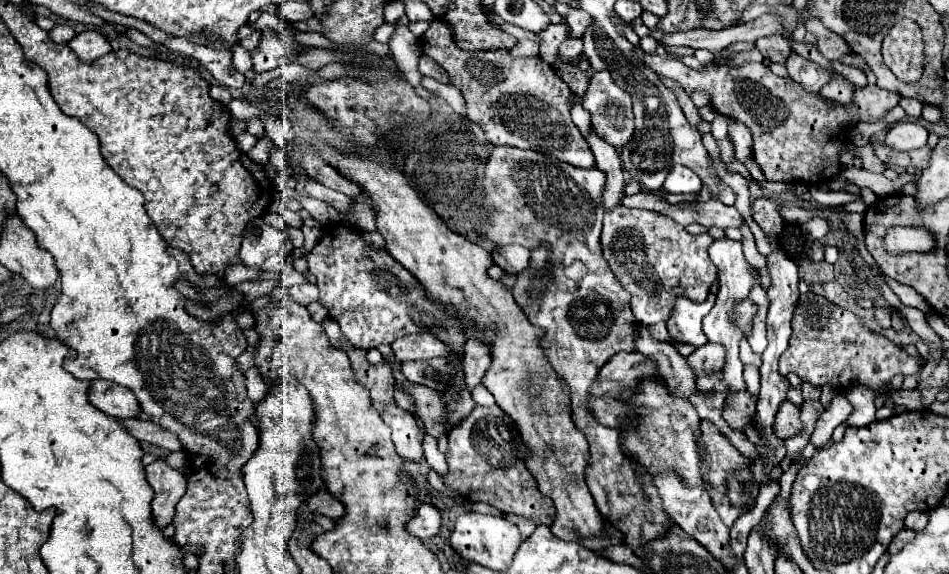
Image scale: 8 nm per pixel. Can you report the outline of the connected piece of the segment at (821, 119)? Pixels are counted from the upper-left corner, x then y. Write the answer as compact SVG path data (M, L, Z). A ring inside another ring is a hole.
M645 55L645 61L655 73L681 83L689 95L693 91L709 93L711 105L721 115L745 123L753 133L753 159L761 167L767 181L817 185L837 179L841 171L839 155L843 143L847 141L849 125L859 121L875 123L901 99L899 93L865 85L855 87L849 107L841 103L833 103L831 107L819 93L807 93L791 77L785 79L773 75L763 63L745 63L741 67L707 65L705 71L695 71L679 59L661 59L659 55Z

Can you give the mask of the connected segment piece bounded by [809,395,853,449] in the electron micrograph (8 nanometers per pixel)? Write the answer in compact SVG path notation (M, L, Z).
M837 395L837 397L831 401L831 405L829 405L829 407L821 413L821 417L817 419L817 425L815 425L815 431L813 431L811 439L809 439L809 443L815 445L817 449L823 447L823 445L827 445L827 441L831 439L833 429L835 429L839 423L843 423L851 413L853 413L851 403L849 403L843 395Z

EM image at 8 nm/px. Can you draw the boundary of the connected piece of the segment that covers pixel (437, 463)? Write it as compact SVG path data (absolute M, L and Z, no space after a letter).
M425 437L425 441L423 441L423 451L425 451L425 459L427 459L429 467L431 467L433 471L437 471L439 475L447 475L445 455L437 449L437 441L433 441L433 437Z

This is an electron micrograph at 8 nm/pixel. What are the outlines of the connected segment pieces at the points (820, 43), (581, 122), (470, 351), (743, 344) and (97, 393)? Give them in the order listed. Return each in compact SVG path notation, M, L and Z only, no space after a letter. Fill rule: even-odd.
M813 17L805 23L805 29L817 37L817 49L825 59L841 59L843 55L851 53L849 47L841 41L841 37L833 35L829 29L825 29L821 23L817 23Z
M582 100L571 108L571 117L582 135L586 138L591 129L591 115L586 109L584 109Z
M467 339L467 343L465 343L465 361L463 361L465 373L463 373L463 381L465 381L465 387L469 391L473 391L475 385L481 383L485 371L491 365L489 349L491 347L487 343L477 341L477 339Z
M746 338L740 341L740 359L743 364L754 364L760 368L761 366L761 355L753 353L751 347Z
M103 379L93 381L89 399L99 411L115 419L135 419L141 413L141 405L135 399L133 391L113 381L103 381Z

